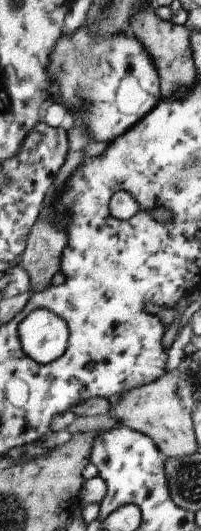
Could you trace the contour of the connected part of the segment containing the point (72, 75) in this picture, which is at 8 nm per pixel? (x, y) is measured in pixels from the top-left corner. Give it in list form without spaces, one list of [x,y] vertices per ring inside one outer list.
[[[86,22],[70,37],[68,34],[62,34],[51,57],[53,61],[50,62],[50,80],[53,86],[50,88],[49,102],[61,104],[67,112],[72,109],[77,115],[80,114],[81,134],[85,134],[85,130],[95,141],[103,141],[106,144],[113,142],[145,118],[163,98],[157,65],[147,47],[142,45],[130,29],[125,33],[100,35],[92,33]]]

